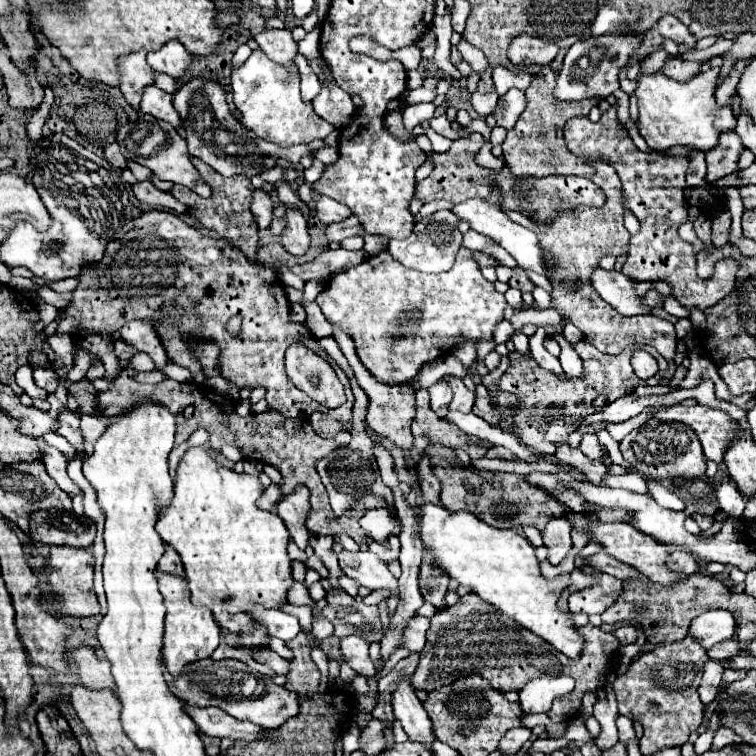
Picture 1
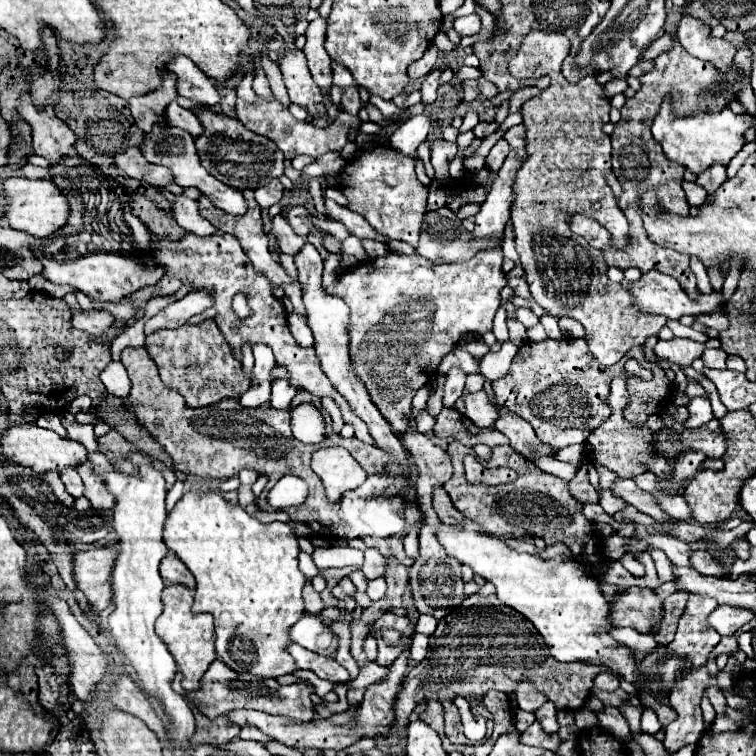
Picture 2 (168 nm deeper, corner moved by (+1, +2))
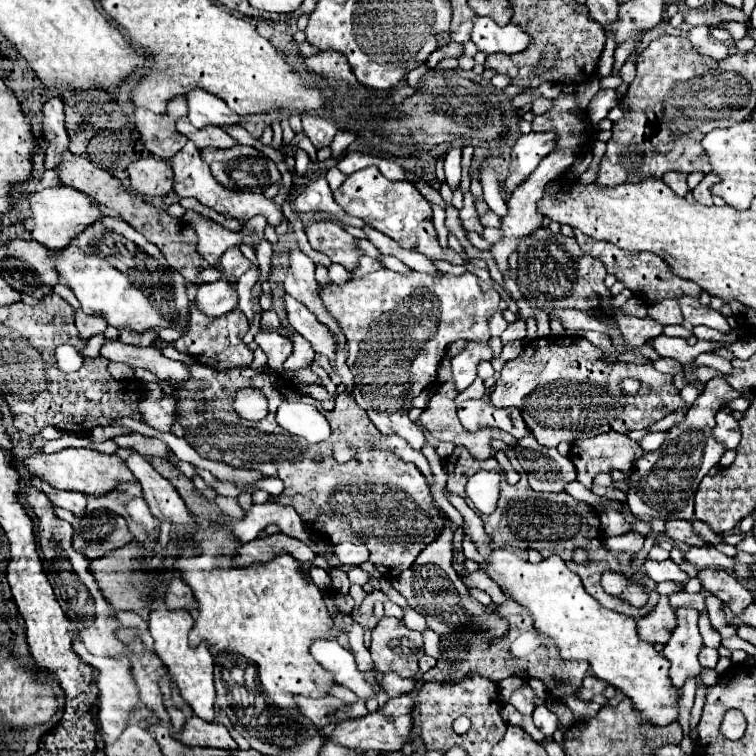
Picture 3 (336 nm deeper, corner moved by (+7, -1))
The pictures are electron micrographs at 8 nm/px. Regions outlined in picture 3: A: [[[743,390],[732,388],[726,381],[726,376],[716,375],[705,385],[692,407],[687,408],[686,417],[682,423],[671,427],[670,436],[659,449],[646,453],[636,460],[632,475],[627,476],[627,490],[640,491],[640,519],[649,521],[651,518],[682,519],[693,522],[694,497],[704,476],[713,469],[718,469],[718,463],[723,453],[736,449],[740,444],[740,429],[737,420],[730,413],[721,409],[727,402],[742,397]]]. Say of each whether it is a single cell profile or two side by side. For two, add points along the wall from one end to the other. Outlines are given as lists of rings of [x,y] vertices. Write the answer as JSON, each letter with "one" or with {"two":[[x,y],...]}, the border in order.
{"A":{"two":[[721,410],[714,416],[714,425],[710,433],[725,449]]}}

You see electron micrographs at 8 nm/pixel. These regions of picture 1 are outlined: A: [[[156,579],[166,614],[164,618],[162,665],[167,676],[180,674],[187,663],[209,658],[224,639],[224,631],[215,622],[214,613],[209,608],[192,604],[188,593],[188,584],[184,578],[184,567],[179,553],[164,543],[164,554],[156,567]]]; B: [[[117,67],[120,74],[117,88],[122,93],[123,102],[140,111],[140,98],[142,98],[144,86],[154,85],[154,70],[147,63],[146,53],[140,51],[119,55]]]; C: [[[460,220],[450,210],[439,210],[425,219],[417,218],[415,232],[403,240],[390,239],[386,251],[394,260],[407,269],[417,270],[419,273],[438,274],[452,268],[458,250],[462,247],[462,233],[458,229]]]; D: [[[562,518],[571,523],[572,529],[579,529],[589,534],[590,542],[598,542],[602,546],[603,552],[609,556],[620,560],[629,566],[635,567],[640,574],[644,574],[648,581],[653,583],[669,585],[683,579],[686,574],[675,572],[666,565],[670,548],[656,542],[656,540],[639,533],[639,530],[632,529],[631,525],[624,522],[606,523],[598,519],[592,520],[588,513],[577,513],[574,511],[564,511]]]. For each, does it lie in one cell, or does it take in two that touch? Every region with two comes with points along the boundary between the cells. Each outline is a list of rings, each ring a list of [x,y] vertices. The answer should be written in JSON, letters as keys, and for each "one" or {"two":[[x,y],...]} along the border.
{"A":{"two":[[157,572],[167,572],[183,576]]},"B":"one","C":"one","D":"one"}

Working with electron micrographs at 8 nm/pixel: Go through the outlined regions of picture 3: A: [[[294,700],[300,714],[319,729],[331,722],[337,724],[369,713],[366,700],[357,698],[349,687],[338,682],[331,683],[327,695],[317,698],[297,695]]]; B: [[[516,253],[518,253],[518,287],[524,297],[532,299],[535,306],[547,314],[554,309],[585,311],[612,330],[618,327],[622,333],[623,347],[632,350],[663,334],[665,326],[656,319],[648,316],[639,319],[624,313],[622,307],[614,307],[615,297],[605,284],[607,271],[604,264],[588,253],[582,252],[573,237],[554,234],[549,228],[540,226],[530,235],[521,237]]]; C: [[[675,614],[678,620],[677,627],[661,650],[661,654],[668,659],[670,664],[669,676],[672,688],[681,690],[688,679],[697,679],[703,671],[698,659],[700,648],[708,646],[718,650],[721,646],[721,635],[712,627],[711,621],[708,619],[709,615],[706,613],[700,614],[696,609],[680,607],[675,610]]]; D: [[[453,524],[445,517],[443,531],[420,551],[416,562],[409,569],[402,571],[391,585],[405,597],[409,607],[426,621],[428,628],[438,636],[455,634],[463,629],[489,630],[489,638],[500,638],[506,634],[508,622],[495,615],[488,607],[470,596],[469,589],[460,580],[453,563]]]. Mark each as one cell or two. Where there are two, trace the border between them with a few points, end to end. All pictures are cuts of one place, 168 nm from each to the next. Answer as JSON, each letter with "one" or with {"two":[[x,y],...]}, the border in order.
{"A":{"two":[[329,694],[331,693],[346,703],[357,699]]},"B":"one","C":{"two":[[700,614],[697,626],[703,645]]},"D":"one"}

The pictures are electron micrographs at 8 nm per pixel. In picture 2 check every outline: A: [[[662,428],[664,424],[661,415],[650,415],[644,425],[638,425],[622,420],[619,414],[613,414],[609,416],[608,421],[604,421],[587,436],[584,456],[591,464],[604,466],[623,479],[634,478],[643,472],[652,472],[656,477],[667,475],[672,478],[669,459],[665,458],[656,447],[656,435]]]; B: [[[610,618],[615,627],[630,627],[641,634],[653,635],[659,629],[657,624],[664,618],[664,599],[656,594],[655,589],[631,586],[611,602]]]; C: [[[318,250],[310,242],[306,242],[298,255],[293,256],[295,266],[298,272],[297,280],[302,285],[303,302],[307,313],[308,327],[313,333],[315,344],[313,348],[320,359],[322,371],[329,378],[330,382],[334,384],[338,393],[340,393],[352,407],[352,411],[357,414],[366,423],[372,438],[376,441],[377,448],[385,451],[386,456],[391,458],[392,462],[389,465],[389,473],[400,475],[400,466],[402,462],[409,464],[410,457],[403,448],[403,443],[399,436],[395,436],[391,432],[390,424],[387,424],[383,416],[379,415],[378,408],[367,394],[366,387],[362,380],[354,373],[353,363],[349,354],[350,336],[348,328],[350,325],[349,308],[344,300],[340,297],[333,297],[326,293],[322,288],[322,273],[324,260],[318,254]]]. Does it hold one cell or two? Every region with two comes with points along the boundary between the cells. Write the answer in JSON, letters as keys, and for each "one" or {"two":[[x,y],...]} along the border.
{"A":"one","B":"one","C":"one"}

